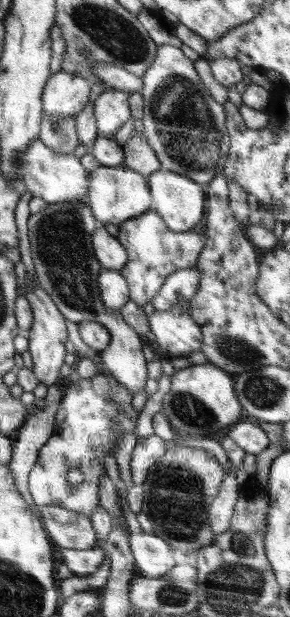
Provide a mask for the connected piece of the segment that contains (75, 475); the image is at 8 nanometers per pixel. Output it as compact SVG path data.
M107 370L101 376L97 373L90 379L79 379L73 384L67 385L66 393L62 397L55 415L53 434L39 449L36 464L28 475L28 490L38 508L54 505L69 511L82 513L89 519L93 517L93 513L100 506L99 479L106 474L103 458L114 452L112 426L122 434L129 434L129 432L134 432L135 424L137 424L139 413L131 405L132 395Z

